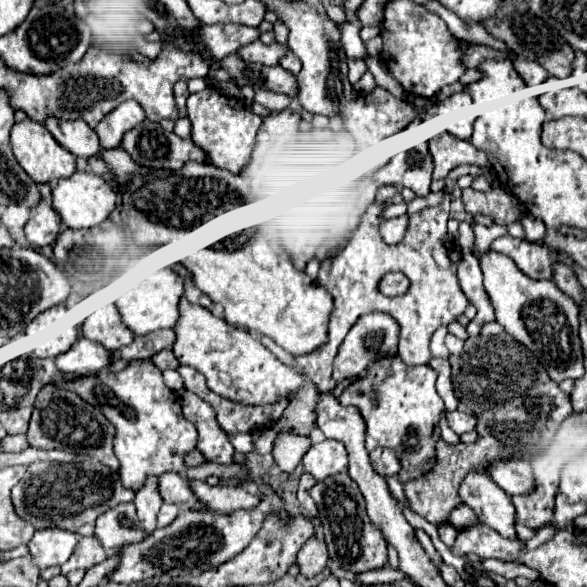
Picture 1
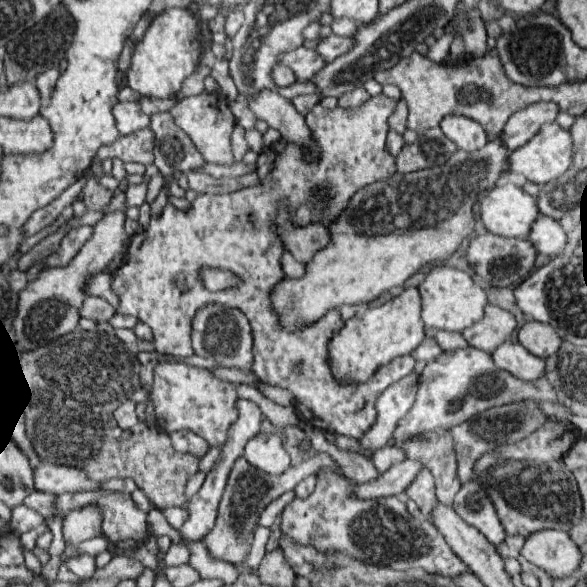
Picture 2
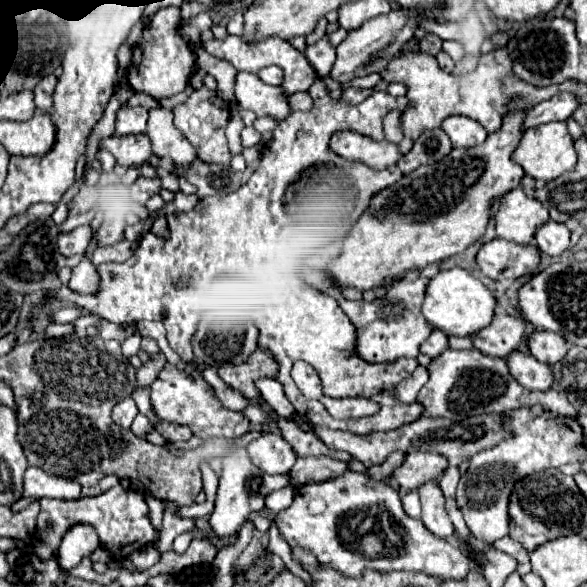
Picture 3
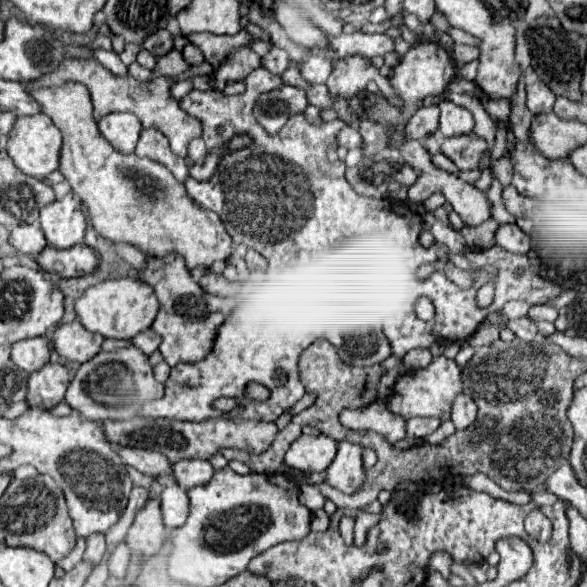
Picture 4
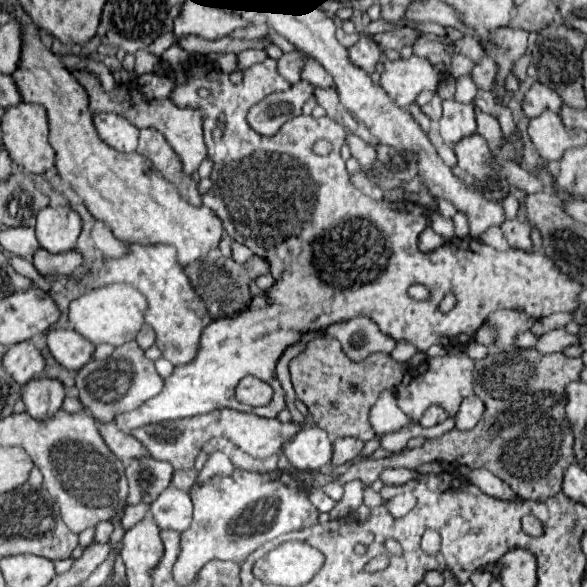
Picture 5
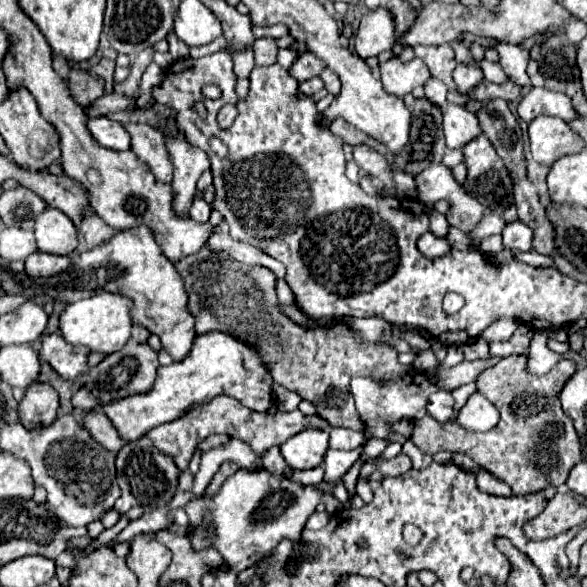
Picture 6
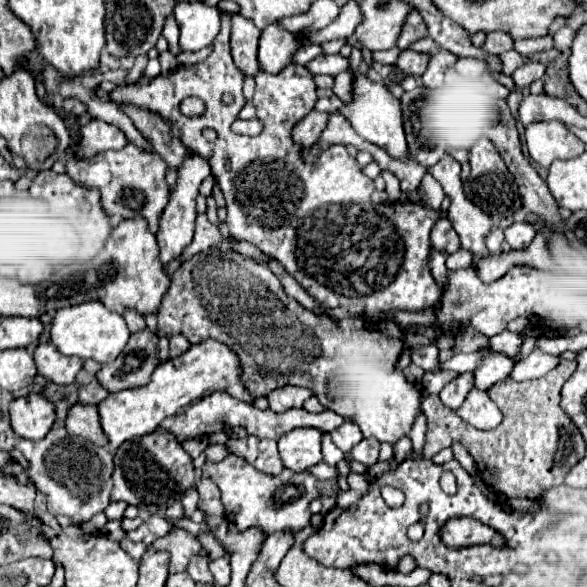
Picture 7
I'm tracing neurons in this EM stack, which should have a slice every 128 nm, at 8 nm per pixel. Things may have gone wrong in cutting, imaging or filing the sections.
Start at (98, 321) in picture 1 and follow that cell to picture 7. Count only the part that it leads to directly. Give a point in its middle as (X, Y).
(60, 370)

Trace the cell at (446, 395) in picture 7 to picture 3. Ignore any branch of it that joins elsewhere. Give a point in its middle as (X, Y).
(172, 433)

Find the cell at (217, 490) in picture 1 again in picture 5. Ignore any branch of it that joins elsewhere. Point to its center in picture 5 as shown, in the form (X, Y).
(122, 444)

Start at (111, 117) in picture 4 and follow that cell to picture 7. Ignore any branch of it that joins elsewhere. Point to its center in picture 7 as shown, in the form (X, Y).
(97, 136)

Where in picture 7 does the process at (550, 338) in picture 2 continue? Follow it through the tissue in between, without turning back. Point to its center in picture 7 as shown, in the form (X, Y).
(15, 370)

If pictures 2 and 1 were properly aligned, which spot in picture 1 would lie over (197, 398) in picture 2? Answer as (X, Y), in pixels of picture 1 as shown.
(393, 408)

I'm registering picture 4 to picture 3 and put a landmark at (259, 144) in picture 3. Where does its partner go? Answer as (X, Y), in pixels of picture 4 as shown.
(327, 144)

